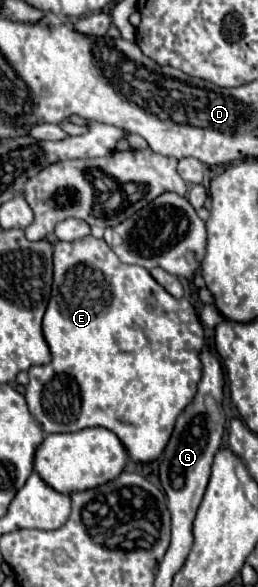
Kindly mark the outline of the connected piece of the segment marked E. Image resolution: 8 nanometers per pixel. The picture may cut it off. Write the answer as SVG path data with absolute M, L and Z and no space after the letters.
M85 236L75 242L57 242L55 244L55 278L53 278L53 292L47 306L47 312L43 316L43 336L51 348L51 362L45 366L31 366L29 368L29 384L25 392L25 400L29 406L29 412L33 418L41 424L45 432L77 432L91 426L103 426L117 434L121 444L127 448L127 454L133 462L153 462L161 456L165 450L171 432L175 428L175 418L193 402L197 384L203 374L201 364L201 352L207 344L205 330L195 314L195 308L187 298L175 300L151 274L149 270L143 270L141 266L131 266L125 262L119 262L119 258L113 254L113 250L105 244L105 240L97 240L95 236Z

